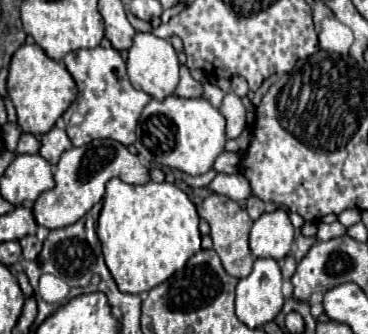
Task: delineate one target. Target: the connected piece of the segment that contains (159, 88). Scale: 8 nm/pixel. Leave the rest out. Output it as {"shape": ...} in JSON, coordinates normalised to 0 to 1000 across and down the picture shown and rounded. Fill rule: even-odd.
{"shape":[[[372,96],[361,114],[361,138],[351,144],[351,174],[345,174],[345,222],[361,251],[361,263],[399,275],[421,299],[448,299],[465,287],[481,263],[486,246],[486,180],[481,156],[465,138],[459,120],[427,114],[421,102],[389,102]]]}

